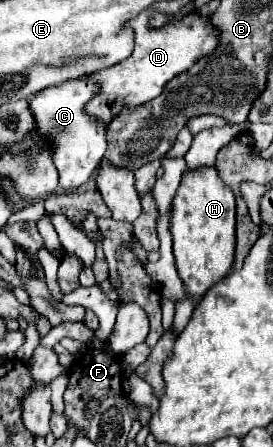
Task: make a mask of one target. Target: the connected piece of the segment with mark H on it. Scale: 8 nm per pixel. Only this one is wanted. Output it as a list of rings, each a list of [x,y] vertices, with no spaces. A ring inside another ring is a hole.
[[[217,169],[183,177],[173,199],[171,235],[179,277],[189,297],[203,297],[211,285],[231,271],[235,261],[235,195],[217,177]]]

